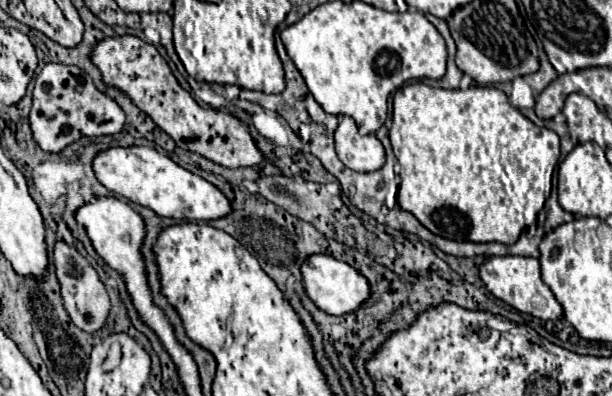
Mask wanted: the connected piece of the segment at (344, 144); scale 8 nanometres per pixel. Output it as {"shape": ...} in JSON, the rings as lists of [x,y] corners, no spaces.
{"shape":[[[340,116],[334,134],[338,158],[354,172],[374,172],[384,166],[384,146],[374,134],[362,136],[350,116]]]}

